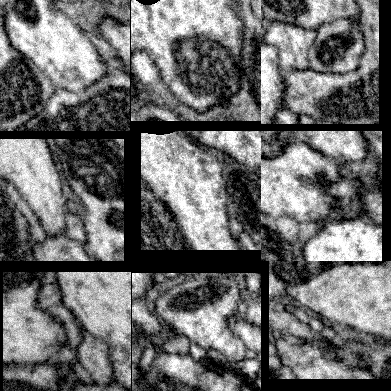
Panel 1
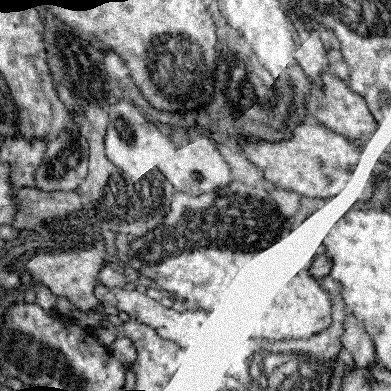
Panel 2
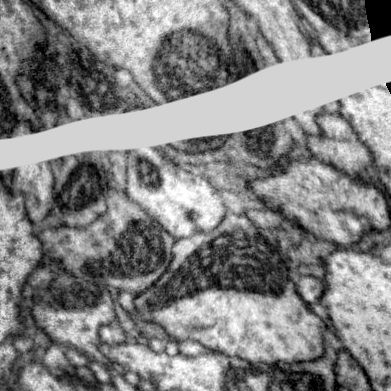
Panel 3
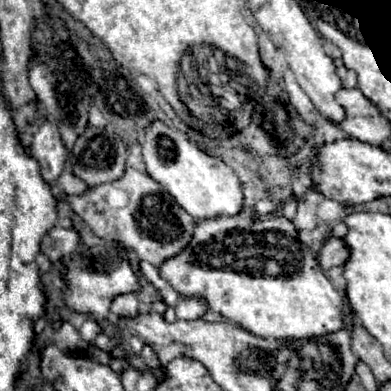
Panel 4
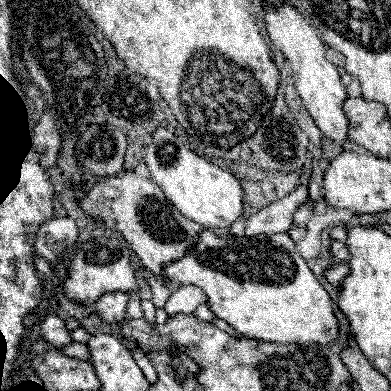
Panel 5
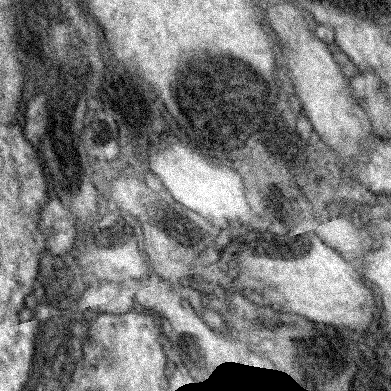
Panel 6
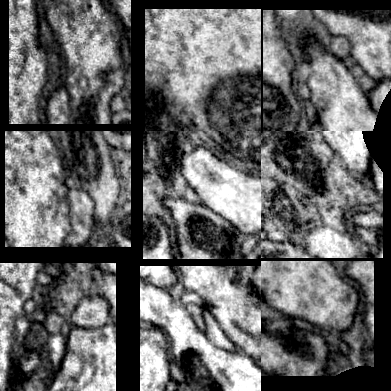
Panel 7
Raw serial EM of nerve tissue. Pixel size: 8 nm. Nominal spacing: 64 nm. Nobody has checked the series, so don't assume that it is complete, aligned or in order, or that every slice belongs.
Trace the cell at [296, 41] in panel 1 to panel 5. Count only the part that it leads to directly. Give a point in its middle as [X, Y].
[47, 142]

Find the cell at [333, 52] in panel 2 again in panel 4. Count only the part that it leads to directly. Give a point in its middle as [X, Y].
[349, 79]

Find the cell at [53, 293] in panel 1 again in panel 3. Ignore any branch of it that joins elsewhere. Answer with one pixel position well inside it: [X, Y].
[310, 288]

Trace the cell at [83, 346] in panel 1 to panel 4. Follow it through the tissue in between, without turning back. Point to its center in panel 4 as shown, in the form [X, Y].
[364, 346]

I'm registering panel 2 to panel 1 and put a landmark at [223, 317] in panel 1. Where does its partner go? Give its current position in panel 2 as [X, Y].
[73, 267]

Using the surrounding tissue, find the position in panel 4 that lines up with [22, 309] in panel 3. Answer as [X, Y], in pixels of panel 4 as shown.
[33, 279]

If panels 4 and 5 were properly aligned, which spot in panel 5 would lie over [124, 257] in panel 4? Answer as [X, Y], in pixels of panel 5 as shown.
[114, 252]

